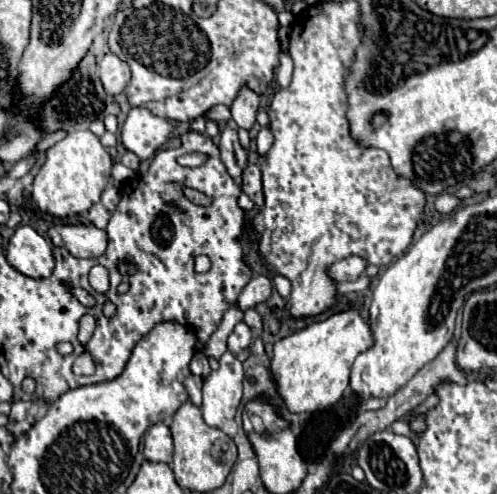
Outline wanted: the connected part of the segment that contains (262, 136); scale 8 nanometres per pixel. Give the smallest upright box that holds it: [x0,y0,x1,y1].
[256,128,272,156]

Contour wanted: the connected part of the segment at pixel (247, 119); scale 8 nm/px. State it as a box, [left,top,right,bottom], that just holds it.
[232,86,260,130]

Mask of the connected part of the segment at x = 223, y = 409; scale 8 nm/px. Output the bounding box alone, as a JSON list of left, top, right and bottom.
[202,352,244,428]

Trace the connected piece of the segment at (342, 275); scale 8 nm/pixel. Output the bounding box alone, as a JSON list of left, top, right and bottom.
[328,256,366,282]

